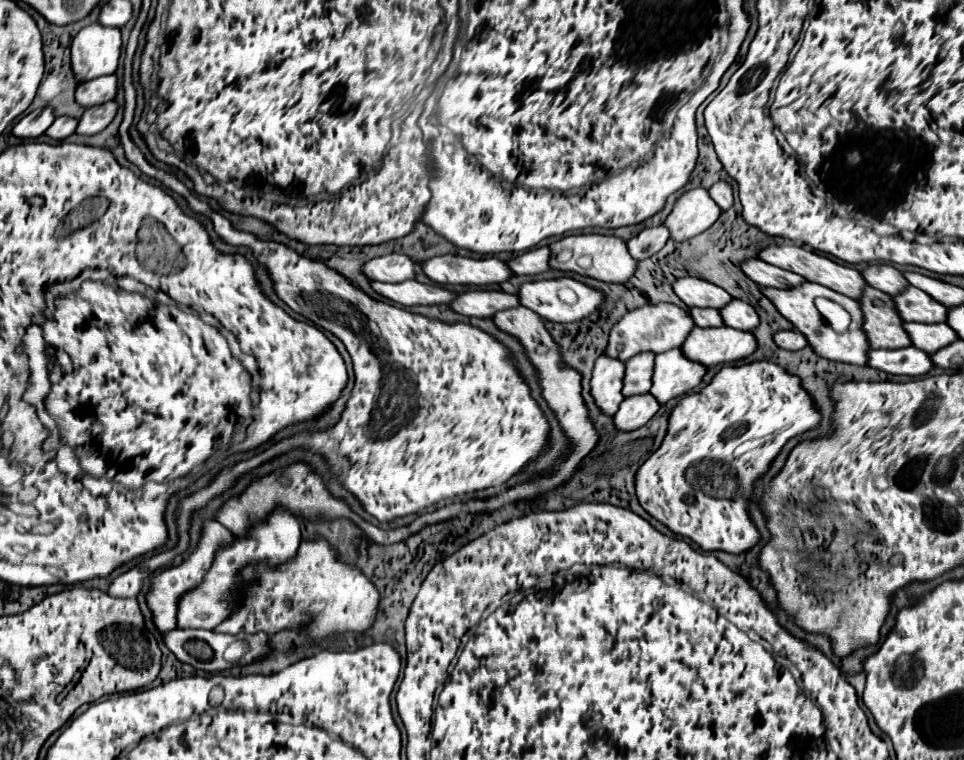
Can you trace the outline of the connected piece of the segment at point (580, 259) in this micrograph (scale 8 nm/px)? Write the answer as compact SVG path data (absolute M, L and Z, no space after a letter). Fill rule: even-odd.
M573 234L573 236L565 236L561 238L559 242L551 244L551 266L557 268L557 270L567 270L567 272L577 272L577 274L583 274L583 276L593 276L597 280L603 280L603 282L617 282L617 284L623 284L627 282L627 278L633 276L635 268L637 268L637 260L629 254L627 250L627 244L623 238L617 238L617 236L605 236L605 234ZM569 248L573 252L571 260L567 262L559 262L555 256Z

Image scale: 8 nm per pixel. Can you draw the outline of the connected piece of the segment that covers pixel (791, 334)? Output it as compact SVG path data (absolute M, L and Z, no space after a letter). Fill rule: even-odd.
M781 330L781 332L775 332L773 340L783 350L799 350L799 348L805 348L807 346L807 338L801 332L797 332L797 330Z

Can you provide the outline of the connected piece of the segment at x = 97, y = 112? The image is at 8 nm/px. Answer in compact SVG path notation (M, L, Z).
M115 100L107 102L107 104L101 104L101 106L87 108L85 114L79 120L77 134L87 134L87 136L99 134L101 130L105 130L111 124L111 120L117 114L117 108L119 108L119 104Z

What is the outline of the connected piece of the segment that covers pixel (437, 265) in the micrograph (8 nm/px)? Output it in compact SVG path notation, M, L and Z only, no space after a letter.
M445 254L423 264L423 272L437 284L499 284L513 276L507 262L499 258L463 258Z

